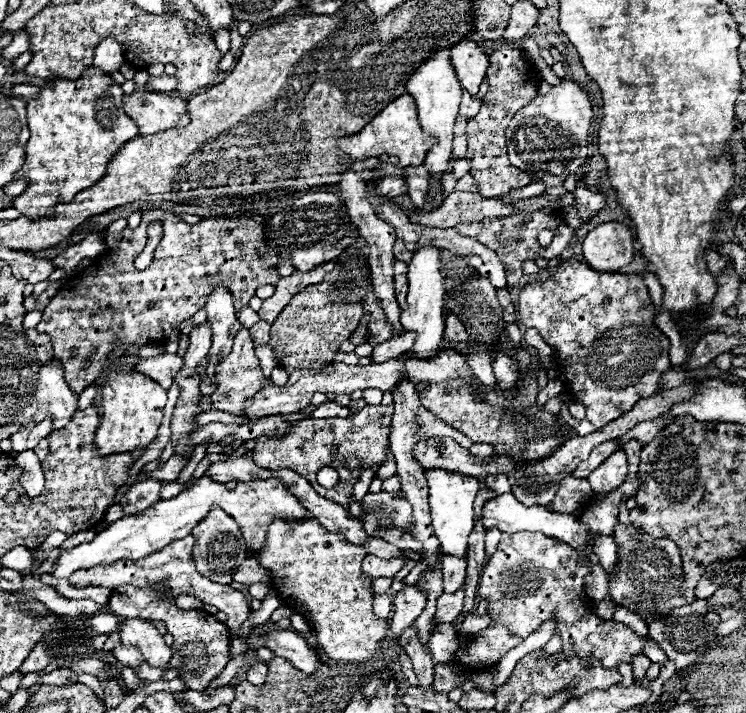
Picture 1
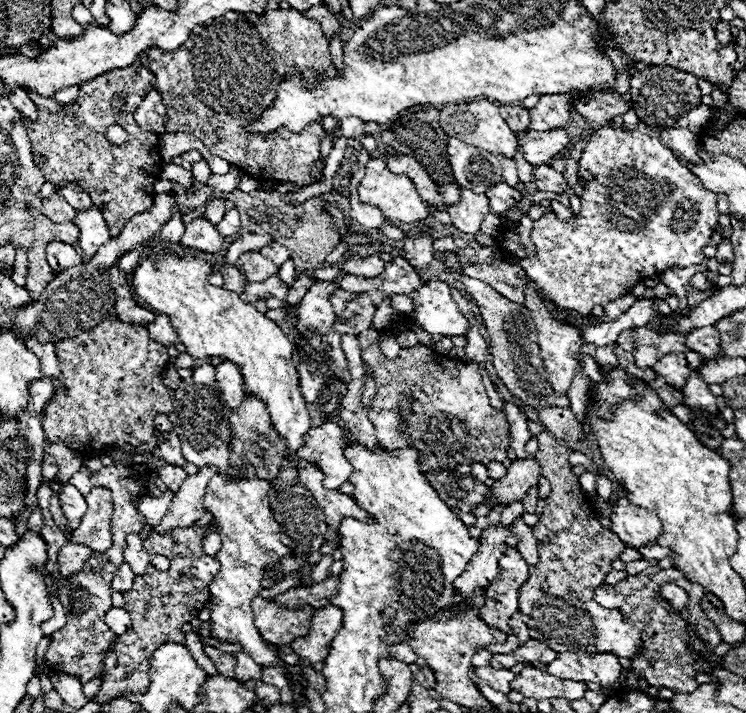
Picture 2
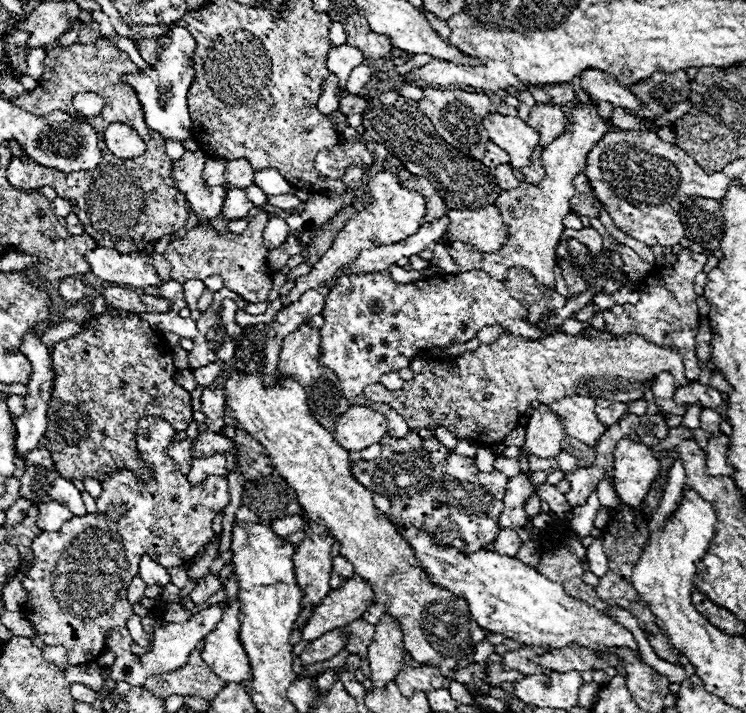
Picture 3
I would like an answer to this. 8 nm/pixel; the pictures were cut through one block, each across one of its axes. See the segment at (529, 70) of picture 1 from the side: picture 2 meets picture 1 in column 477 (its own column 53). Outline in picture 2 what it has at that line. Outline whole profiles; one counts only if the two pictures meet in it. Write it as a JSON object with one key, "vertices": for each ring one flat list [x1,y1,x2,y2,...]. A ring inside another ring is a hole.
{"vertices":[[136,62,128,68,100,74,100,78,80,86,76,102,66,104,64,110,60,110,58,114,38,110,38,122,30,124,24,120,28,138,32,142,34,164,42,170,44,178,52,180,56,186,78,180,92,196,92,204,102,212,112,236,118,236,124,224,134,214,146,212,152,206,152,186,164,166,158,152,158,134,144,132,132,118,132,112,140,106,140,102,152,88,152,72],[118,94,126,98,128,110,124,112,114,112,110,106,112,98],[112,124,120,124,128,132,128,142,122,148,114,148,106,140,106,128]]}

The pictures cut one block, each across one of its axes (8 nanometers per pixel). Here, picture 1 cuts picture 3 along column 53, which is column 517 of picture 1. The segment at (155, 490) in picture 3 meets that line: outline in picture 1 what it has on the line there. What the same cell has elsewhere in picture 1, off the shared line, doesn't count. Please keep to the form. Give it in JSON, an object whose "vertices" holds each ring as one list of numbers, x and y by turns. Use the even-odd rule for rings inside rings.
{"vertices":[[538,532,502,534,496,552,480,574,478,594,488,598,488,614,492,622,488,628,472,636,466,656,460,658,466,670,492,668,508,650,518,646,552,614,558,618,556,632,562,636,562,652,566,656,580,656,584,662,602,660,606,668,616,668,620,662,632,662,632,656,644,654,648,636,638,636,632,628,614,620,600,620,592,610,592,600,582,590,586,566,578,564,576,552,556,540]]}

